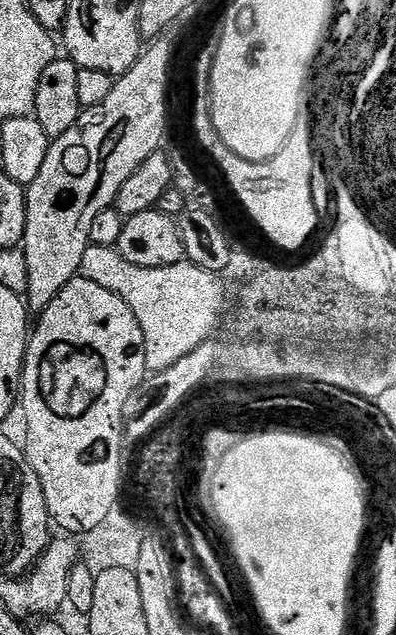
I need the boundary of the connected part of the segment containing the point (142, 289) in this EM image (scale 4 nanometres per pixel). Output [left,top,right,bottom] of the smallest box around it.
[81,245,223,371]

